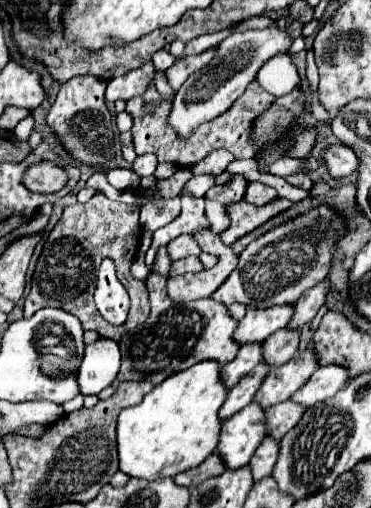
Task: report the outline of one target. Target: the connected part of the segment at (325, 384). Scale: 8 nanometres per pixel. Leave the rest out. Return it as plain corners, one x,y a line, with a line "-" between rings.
321,366
309,382
293,394
293,400
303,406
313,406
317,402
325,402
333,398
347,382
349,382
347,370
343,366

